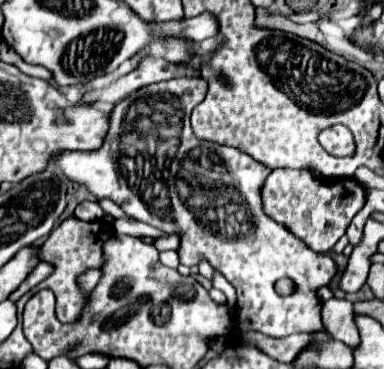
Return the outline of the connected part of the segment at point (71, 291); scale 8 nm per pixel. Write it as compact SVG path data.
M74 214L68 216L64 222L60 222L60 226L56 230L52 230L52 234L46 238L46 242L42 244L42 254L40 258L44 262L50 262L56 266L54 274L48 276L44 282L40 282L30 294L22 296L18 302L16 302L16 308L18 308L18 318L22 318L22 306L26 304L26 300L42 290L42 288L50 288L54 290L56 294L56 316L60 322L78 322L84 308L88 306L88 296L82 286L78 284L78 278L82 274L86 274L88 270L100 270L100 266L104 266L104 252L102 252L102 246L104 242L108 242L108 238L112 238L114 234L114 228L110 224L106 224L104 220L94 220L94 222L84 222L80 218L76 218Z

